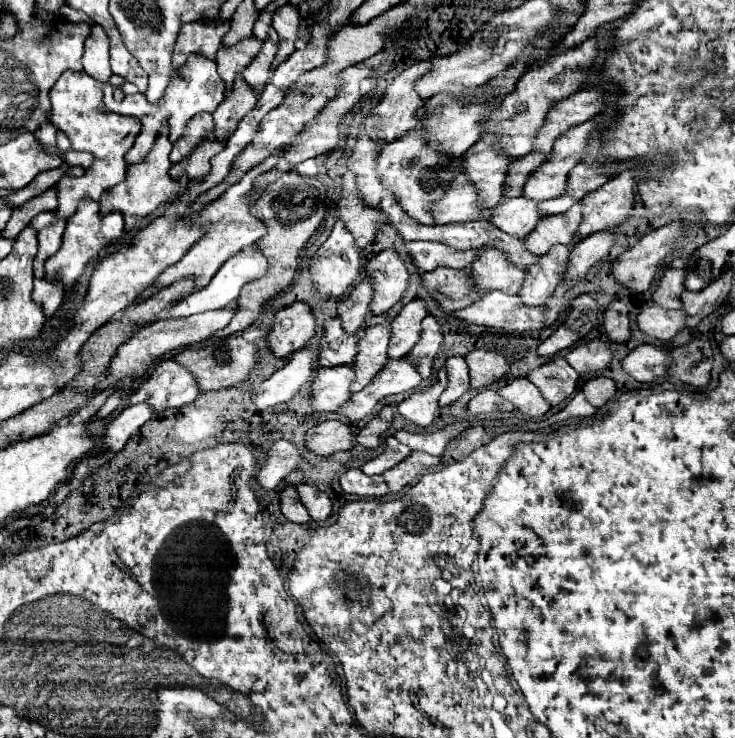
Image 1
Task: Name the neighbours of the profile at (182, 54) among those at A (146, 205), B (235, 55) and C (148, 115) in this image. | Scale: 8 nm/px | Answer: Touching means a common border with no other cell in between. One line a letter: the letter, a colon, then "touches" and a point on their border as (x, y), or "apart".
A: apart
B: touches (217, 51)
C: touches (196, 55)

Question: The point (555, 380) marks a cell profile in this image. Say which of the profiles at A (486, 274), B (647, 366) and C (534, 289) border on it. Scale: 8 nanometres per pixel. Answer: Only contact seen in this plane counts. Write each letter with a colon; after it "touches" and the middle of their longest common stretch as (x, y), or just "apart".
A: apart
B: apart
C: apart

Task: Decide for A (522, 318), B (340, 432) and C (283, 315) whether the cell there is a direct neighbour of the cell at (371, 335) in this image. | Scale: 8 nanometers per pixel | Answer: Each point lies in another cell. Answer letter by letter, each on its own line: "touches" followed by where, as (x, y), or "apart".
A: apart
B: apart
C: apart

